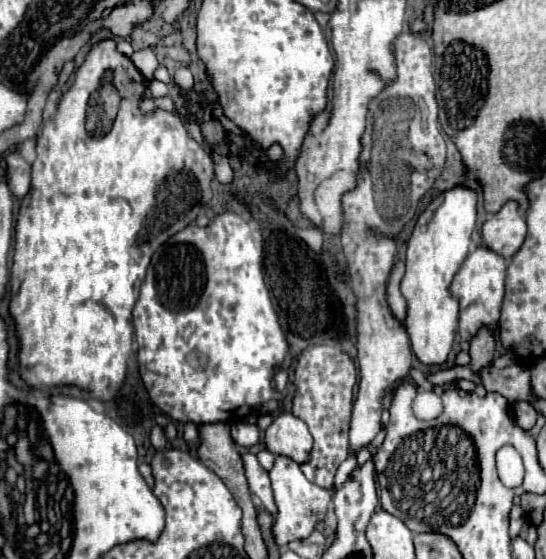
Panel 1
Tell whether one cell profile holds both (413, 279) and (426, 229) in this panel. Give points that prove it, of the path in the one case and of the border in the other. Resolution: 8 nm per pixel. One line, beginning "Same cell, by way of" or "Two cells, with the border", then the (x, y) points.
Same cell, by way of (422, 252)

